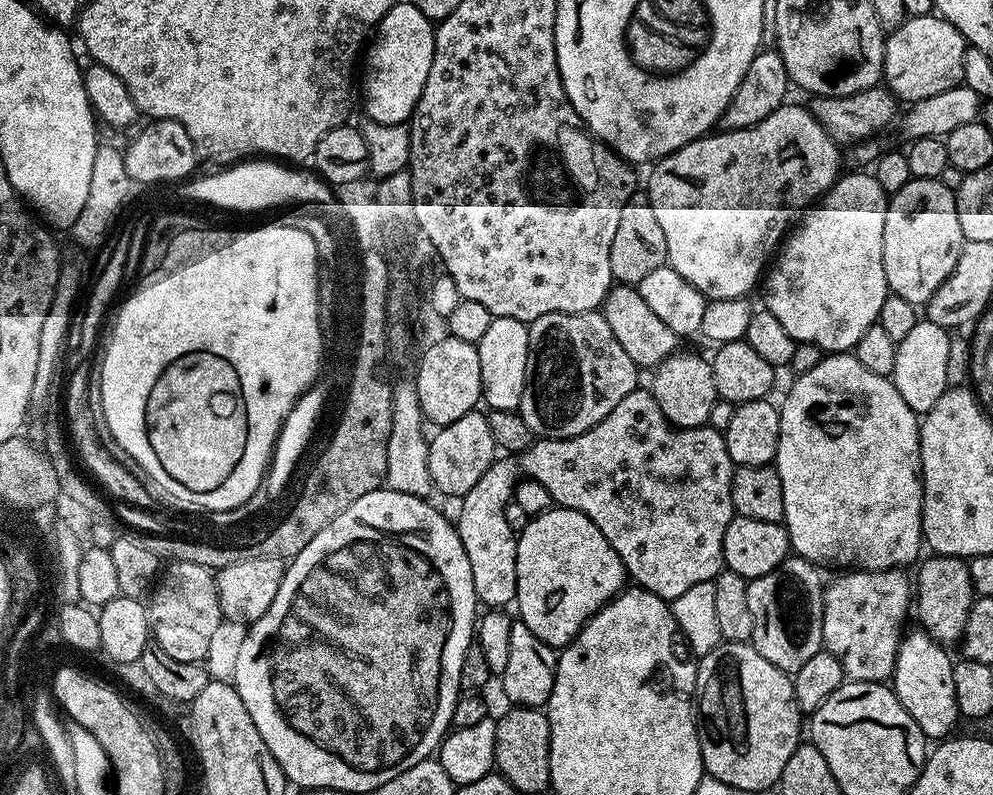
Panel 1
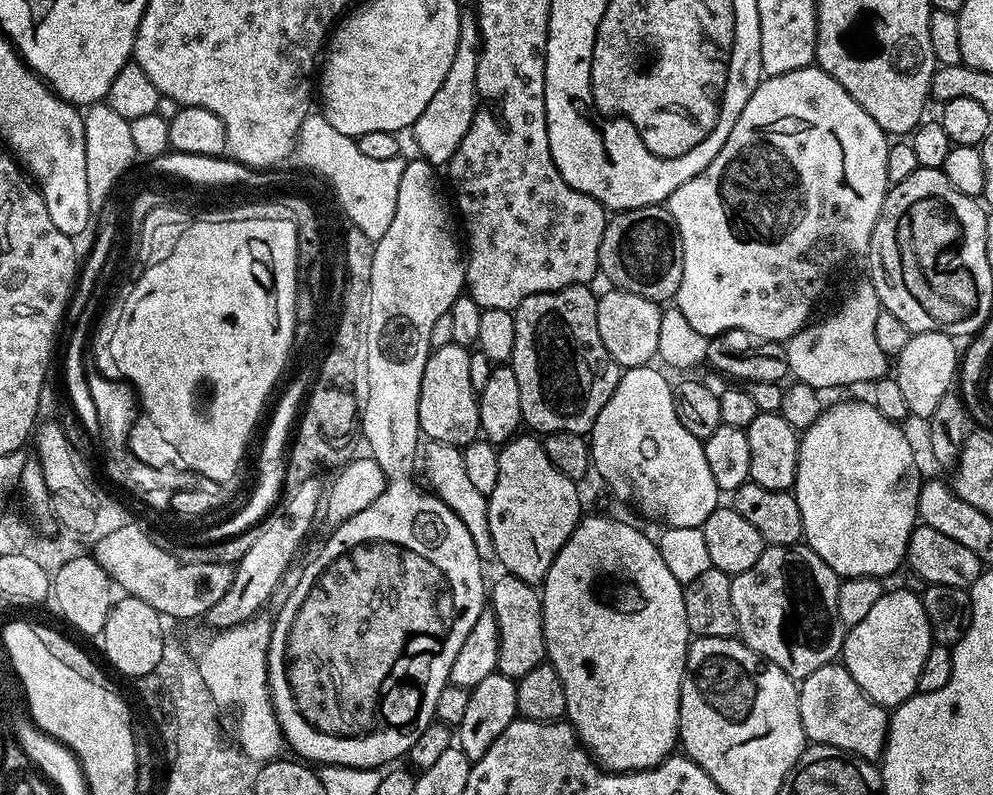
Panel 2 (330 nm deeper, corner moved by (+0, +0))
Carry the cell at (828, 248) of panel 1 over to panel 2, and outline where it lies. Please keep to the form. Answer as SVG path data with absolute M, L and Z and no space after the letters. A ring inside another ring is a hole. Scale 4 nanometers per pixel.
M870 282L858 285L833 316L809 323L801 332L795 332L788 339L789 373L799 383L821 390L840 388L843 384L867 385L885 379L890 372L890 360L882 354L874 339L874 322L881 310L874 286Z

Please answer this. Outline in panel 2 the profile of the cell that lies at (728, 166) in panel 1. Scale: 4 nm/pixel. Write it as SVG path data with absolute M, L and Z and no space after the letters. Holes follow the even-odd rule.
M819 66L794 70L790 74L778 74L761 80L758 90L746 102L746 110L738 122L734 122L734 130L724 138L722 150L709 159L700 168L690 182L678 186L674 194L668 197L666 207L668 213L678 222L678 234L682 238L682 282L674 297L675 307L682 310L686 322L698 330L698 334L709 338L720 338L724 332L749 332L757 336L760 342L787 342L795 332L801 330L813 319L812 307L820 300L820 295L828 288L828 279L839 268L844 268L855 256L867 257L868 247L874 234L874 226L880 217L884 200L888 197L890 183L887 180L887 154L890 147L890 136L830 78Z

